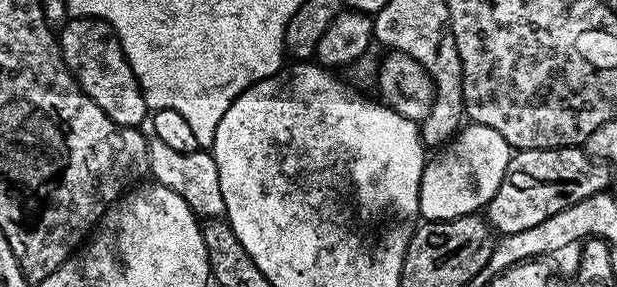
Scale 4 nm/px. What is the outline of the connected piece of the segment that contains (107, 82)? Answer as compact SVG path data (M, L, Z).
M71 17L66 21L68 23L57 31L59 52L79 88L118 127L138 128L139 122L148 118L149 108L115 30L103 19Z

